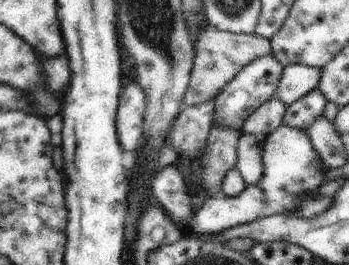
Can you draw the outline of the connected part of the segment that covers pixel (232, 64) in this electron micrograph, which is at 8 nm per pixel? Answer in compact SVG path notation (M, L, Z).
M210 24L197 32L195 43L196 54L193 58L189 83L181 104L183 109L213 101L215 96L234 78L237 72L240 72L242 68L256 59L271 54L271 42L256 33L247 35L219 31Z

